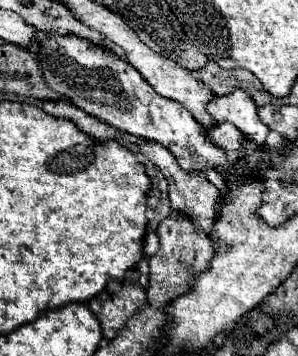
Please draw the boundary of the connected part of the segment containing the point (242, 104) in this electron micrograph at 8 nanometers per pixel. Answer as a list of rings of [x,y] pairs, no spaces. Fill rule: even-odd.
[[[235,90],[227,96],[215,96],[207,104],[207,112],[213,116],[215,122],[231,122],[241,132],[257,140],[257,144],[265,144],[269,128],[259,120],[257,104],[247,92]]]

